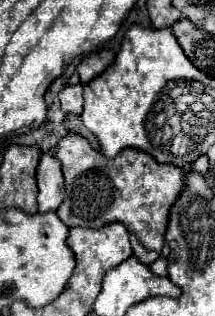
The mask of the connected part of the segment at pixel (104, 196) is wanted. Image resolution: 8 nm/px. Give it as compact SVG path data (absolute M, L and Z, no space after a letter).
M68 134L58 142L56 158L64 172L64 202L58 216L66 226L102 228L110 222L120 222L130 232L130 242L136 258L150 266L162 252L164 230L168 226L168 210L180 194L184 172L176 166L158 164L150 154L126 148L116 158L108 160L102 152L94 150L86 138Z

